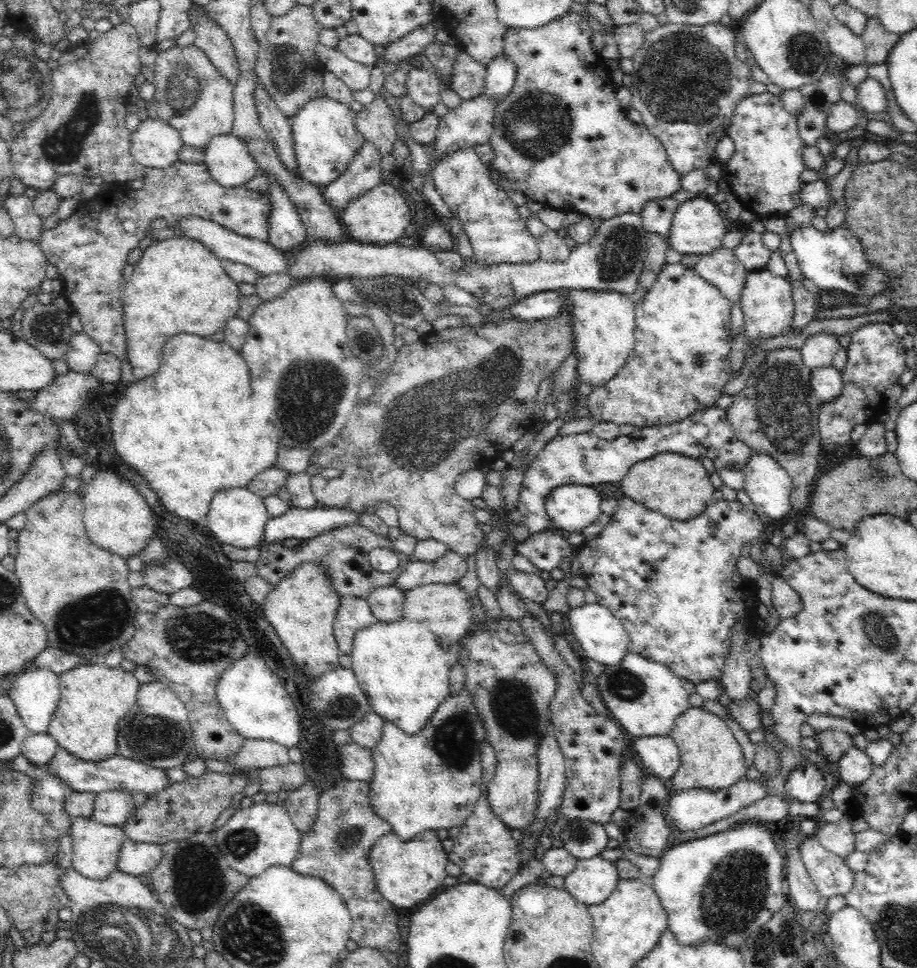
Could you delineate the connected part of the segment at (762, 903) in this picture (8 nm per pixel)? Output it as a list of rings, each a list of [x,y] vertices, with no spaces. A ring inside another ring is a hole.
[[[744,824],[736,830],[726,830],[703,838],[683,841],[679,844],[672,844],[659,856],[658,868],[651,874],[653,891],[658,895],[660,904],[667,913],[667,928],[674,934],[680,945],[706,945],[708,942],[716,942],[718,945],[727,945],[728,949],[739,950],[741,945],[754,932],[759,931],[763,924],[782,908],[786,900],[784,885],[784,853],[778,854],[777,846],[774,846],[770,838],[770,832],[766,832],[764,826],[756,824]]]

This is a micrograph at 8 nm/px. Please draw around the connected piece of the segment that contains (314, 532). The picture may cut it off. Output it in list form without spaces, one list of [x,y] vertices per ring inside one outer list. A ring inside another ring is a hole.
[[[290,508],[284,514],[271,517],[263,542],[276,544],[288,538],[314,538],[324,532],[361,525],[360,513],[346,508]]]

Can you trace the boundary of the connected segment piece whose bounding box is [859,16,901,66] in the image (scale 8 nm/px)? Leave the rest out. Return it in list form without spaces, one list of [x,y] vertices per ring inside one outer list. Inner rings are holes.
[[[878,16],[867,18],[864,32],[859,36],[864,44],[865,63],[869,66],[886,63],[888,54],[900,37],[900,35],[887,32]]]

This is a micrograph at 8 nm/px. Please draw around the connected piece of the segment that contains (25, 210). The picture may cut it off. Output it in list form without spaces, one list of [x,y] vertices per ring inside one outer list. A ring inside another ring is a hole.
[[[8,193],[3,197],[3,209],[10,215],[15,226],[15,235],[21,239],[37,241],[42,234],[42,220],[33,209],[33,199],[22,194]]]

